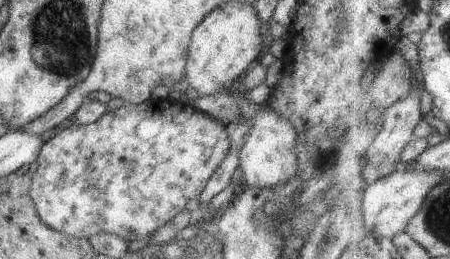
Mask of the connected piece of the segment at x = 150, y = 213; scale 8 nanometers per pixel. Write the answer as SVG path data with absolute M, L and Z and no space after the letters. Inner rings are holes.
M150 98L141 104L124 104L121 108L108 110L97 122L91 124L74 123L70 127L60 131L56 137L43 143L38 156L38 169L33 174L30 197L35 203L36 211L40 219L52 229L63 234L79 238L89 238L94 234L106 232L117 235L126 241L133 242L135 239L145 238L152 235L159 227L172 221L181 211L186 209L186 203L194 197L198 197L214 171L222 160L228 155L231 146L229 133L218 120L207 113L196 109L194 105L185 104L167 98Z

